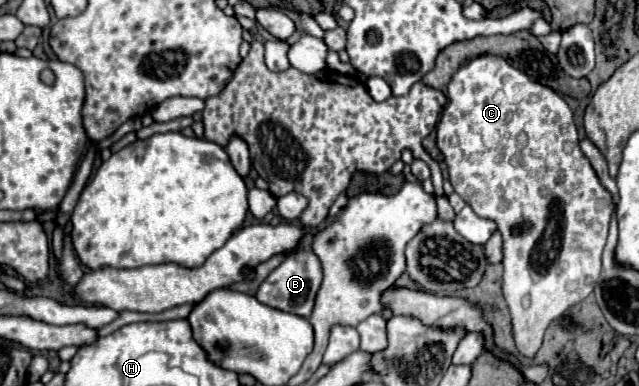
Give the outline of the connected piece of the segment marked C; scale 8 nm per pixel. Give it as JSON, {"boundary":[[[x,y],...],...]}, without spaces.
{"boundary":[[[498,55],[476,57],[476,59],[468,61],[466,65],[462,65],[452,75],[452,79],[448,83],[448,103],[446,103],[444,111],[442,111],[442,117],[440,117],[438,125],[436,125],[436,145],[442,151],[444,161],[448,165],[448,177],[450,177],[450,183],[452,183],[454,191],[474,209],[476,215],[492,219],[498,225],[498,231],[502,233],[502,251],[504,251],[504,259],[502,259],[502,265],[504,265],[502,293],[504,293],[504,299],[506,299],[510,315],[512,315],[516,347],[526,359],[534,359],[534,355],[538,353],[538,349],[542,345],[544,331],[548,329],[548,325],[554,319],[558,319],[560,315],[564,315],[572,305],[580,303],[582,299],[586,299],[594,291],[594,283],[598,281],[598,275],[600,275],[600,257],[602,257],[602,251],[604,251],[604,245],[606,245],[610,219],[612,219],[612,215],[616,211],[612,195],[602,187],[596,171],[590,165],[590,161],[580,151],[578,131],[576,131],[576,125],[574,125],[574,119],[572,119],[572,109],[568,107],[568,103],[558,93],[554,93],[552,89],[548,89],[548,87],[540,85],[538,81],[530,79],[526,73],[518,71],[504,57],[498,57]]]}

